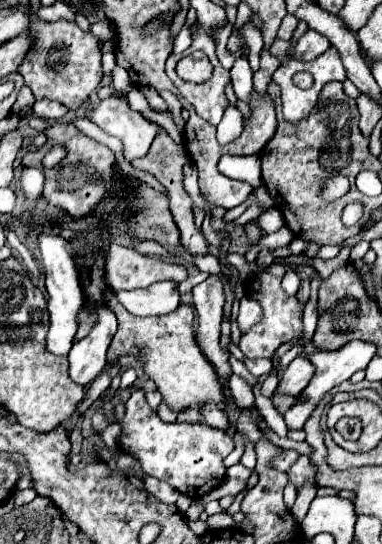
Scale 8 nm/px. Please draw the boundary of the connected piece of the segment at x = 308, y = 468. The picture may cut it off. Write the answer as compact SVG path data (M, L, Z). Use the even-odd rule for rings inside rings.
M301 456L289 470L287 470L287 476L289 476L289 482L299 488L303 486L305 482L315 482L315 466L311 464L311 460L307 456Z

